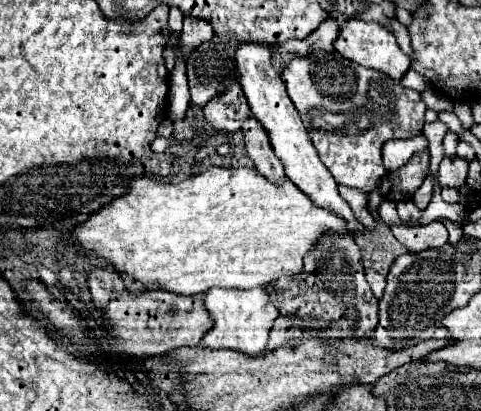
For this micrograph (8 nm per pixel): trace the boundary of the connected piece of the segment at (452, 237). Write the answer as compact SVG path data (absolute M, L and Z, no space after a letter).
M437 219L437 221L441 221L441 223L447 227L447 231L449 231L449 241L451 241L451 243L457 243L457 239L463 237L463 229L461 229L459 223L453 223L453 221L447 221L447 219Z

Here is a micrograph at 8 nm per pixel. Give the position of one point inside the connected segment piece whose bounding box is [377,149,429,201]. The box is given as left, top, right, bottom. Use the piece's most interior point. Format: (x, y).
(399, 185)

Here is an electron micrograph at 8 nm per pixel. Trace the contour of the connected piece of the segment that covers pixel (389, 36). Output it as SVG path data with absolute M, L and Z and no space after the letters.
M365 21L341 23L339 25L339 37L333 41L333 47L345 59L351 59L363 67L377 69L377 71L381 71L381 73L389 75L391 79L397 79L397 81L409 71L409 65L411 65L409 57L399 49L395 35L391 31L387 31L385 27L381 27L379 23L365 23Z

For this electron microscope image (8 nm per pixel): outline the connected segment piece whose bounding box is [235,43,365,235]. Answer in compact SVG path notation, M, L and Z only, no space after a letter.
M245 43L237 47L237 71L239 71L239 83L245 91L245 97L249 101L249 107L253 111L253 115L257 117L257 121L263 125L265 133L269 135L271 147L275 151L275 155L279 157L279 161L285 167L285 175L291 183L295 183L315 205L319 203L319 207L329 209L331 213L335 213L337 217L341 217L347 223L349 233L359 235L363 233L363 225L357 221L355 213L351 211L349 203L339 195L337 191L337 183L333 179L333 175L329 173L329 169L321 163L299 115L297 109L293 107L285 85L279 77L279 73L273 69L271 65L271 53L267 45L257 45L257 43Z

